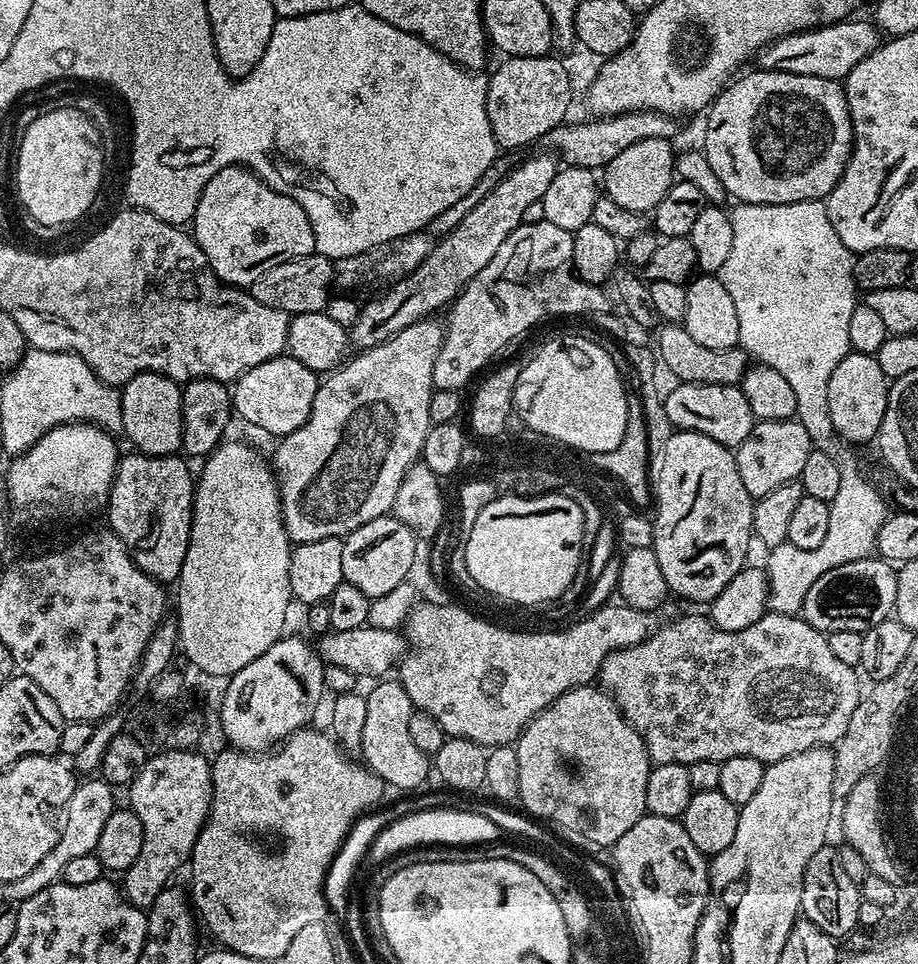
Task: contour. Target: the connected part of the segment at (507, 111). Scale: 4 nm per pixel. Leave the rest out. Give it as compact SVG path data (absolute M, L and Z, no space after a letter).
M549 54L534 58L510 56L501 61L490 72L486 90L486 118L490 118L490 130L497 145L501 149L524 148L535 140L536 143L543 141L550 130L564 123L566 106L574 95L562 60Z

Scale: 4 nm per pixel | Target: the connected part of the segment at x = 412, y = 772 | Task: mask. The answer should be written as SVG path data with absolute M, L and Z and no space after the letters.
M384 678L373 684L376 685L366 692L366 722L362 726L359 755L364 755L363 763L378 778L382 778L385 785L410 788L406 790L419 789L428 772L430 776L430 756L418 750L410 739L410 718L414 711L410 698L399 679Z

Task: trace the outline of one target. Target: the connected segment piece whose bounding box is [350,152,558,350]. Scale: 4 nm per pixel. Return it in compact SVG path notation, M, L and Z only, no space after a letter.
M541 152L524 160L520 165L513 167L462 218L462 222L453 232L439 237L433 243L429 256L422 261L413 273L408 274L401 281L373 295L367 305L361 307L358 318L352 323L350 329L350 344L353 349L363 350L373 348L382 342L386 342L394 334L398 334L406 326L410 326L419 320L425 320L436 314L436 311L447 309L455 300L456 295L468 285L470 278L498 254L498 246L510 238L510 234L519 224L524 223L522 213L534 202L542 200L543 194L549 189L558 171L558 160L555 155L548 152Z

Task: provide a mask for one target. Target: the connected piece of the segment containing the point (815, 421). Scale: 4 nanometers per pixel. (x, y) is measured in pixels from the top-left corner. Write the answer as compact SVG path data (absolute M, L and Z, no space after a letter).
M824 200L789 204L737 203L735 207L730 213L734 243L730 245L730 254L718 275L738 313L739 347L759 363L778 370L778 374L790 382L794 398L798 398L795 419L806 426L806 434L810 434L814 447L830 454L834 462L838 462L838 470L842 470L842 486L838 486L838 494L834 494L828 505L830 534L826 534L818 550L802 550L799 546L787 543L774 546L767 553L769 609L796 614L803 609L810 586L814 586L814 582L822 578L826 570L834 570L834 566L842 566L846 562L858 562L875 553L878 530L882 530L882 522L890 515L890 507L884 501L883 494L859 472L859 462L844 449L847 447L838 439L830 422L830 374L834 374L838 362L842 362L842 358L846 358L850 351L850 314L854 314L858 303L856 256L846 246L842 246L842 238L834 234L834 226L830 226L828 205Z

